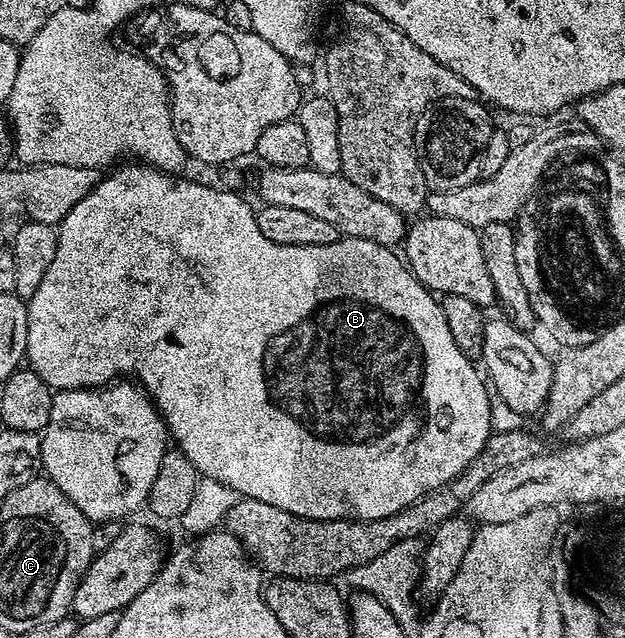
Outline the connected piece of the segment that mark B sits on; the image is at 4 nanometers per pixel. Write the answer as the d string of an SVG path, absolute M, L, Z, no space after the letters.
M123 163L115 168L110 170L112 173L108 177L106 174L99 180L97 187L89 195L85 195L85 199L81 199L81 203L77 203L77 207L73 207L73 211L69 211L69 215L65 215L65 219L59 222L57 226L59 235L57 255L53 255L53 264L50 265L49 271L45 271L45 279L41 279L41 287L37 287L37 291L27 301L27 355L25 361L37 375L41 375L41 379L45 379L45 383L50 389L53 391L98 389L104 385L112 384L116 379L134 378L142 388L147 390L148 397L162 415L170 440L183 452L185 459L189 459L189 463L193 463L193 467L198 471L200 477L209 477L225 483L240 498L261 499L261 503L273 503L273 507L281 507L281 511L289 511L293 515L301 515L305 519L317 519L318 521L385 519L397 511L409 508L410 505L421 500L425 494L433 493L443 485L448 485L471 466L473 459L477 459L477 455L483 450L493 432L488 386L485 384L476 362L468 361L466 355L461 351L461 347L457 347L457 342L449 332L449 323L445 323L443 306L437 300L436 294L425 288L414 277L411 270L407 268L404 258L394 248L369 243L369 239L357 239L356 237L343 237L321 247L273 243L273 239L265 239L265 235L261 235L255 218L256 210L251 209L250 203L245 198L238 197L240 195L238 192L226 187L214 189L213 186L202 185L199 181L186 181L183 175L162 173L161 170L146 163Z

